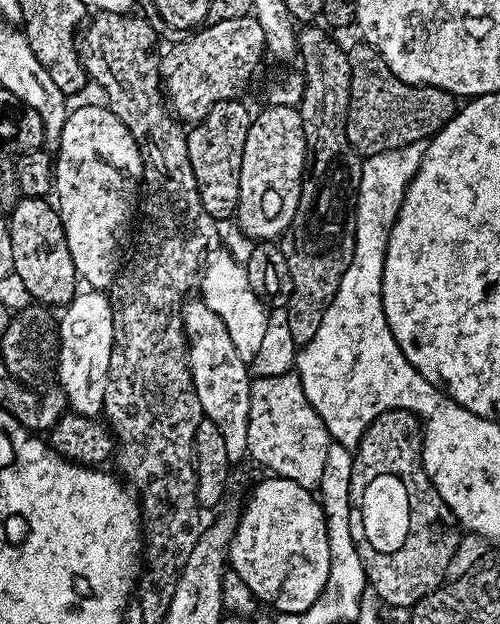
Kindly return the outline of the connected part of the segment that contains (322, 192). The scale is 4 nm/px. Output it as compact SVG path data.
M305 26L297 33L299 61L305 67L299 109L302 116L303 134L306 138L304 180L298 209L290 223L287 235L280 241L283 258L287 258L287 270L291 270L291 298L287 305L288 329L297 346L303 346L315 338L319 322L327 306L339 290L339 282L347 270L355 250L355 214L357 213L357 191L361 177L362 157L347 142L347 110L351 102L351 66L348 51L340 48L321 26Z

